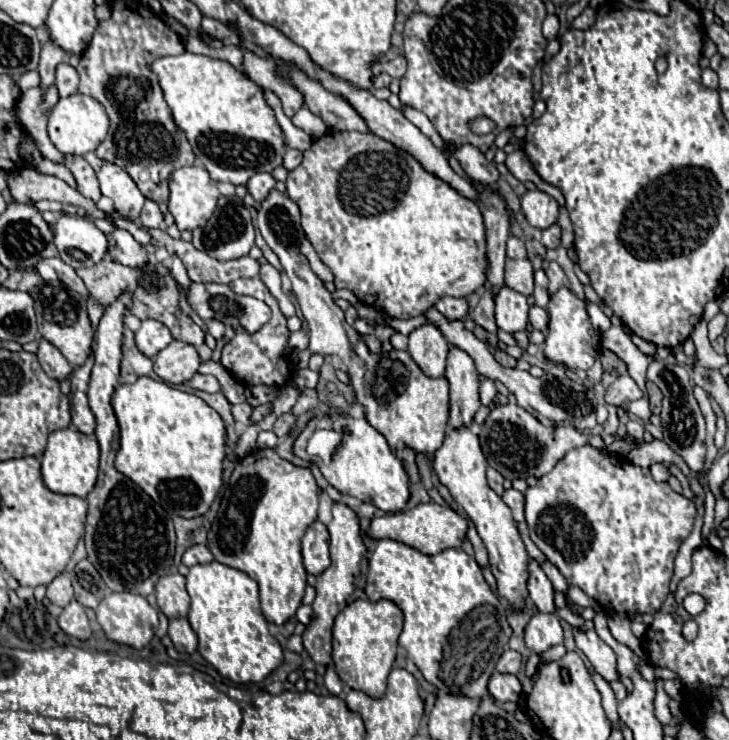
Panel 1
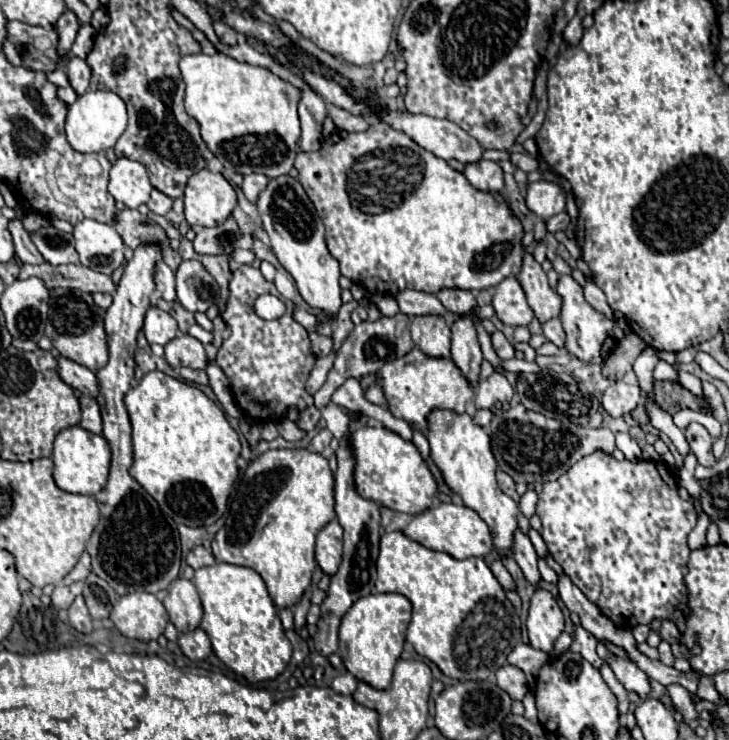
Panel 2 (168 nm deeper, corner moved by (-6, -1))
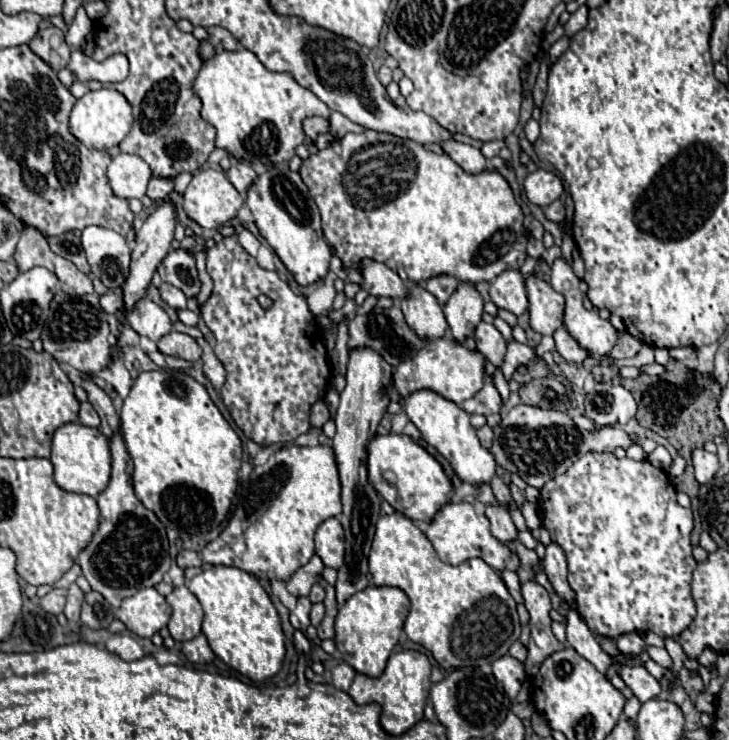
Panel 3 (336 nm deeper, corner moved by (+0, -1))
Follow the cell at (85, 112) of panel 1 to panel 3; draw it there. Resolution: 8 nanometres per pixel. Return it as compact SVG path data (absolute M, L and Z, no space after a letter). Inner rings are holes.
M99 89L85 93L73 107L69 115L69 131L77 137L87 149L111 149L123 141L131 129L131 105L115 89Z

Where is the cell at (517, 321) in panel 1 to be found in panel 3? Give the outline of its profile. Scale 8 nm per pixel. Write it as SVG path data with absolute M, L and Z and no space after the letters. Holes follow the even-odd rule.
M503 271L491 283L489 297L499 309L507 309L517 317L527 311L527 293L525 293L523 275L519 271Z

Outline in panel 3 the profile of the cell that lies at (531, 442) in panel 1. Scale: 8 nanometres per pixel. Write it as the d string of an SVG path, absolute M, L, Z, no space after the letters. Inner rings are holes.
M515 405L497 427L493 427L491 455L505 471L519 475L527 485L541 489L555 475L565 473L577 459L589 451L613 451L615 447L629 447L631 439L625 431L615 427L585 431L577 429L567 413L545 411L531 405Z

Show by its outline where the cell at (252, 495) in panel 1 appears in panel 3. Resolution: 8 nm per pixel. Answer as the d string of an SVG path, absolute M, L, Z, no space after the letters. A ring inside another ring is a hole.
M327 445L317 447L281 447L275 451L265 465L253 467L247 481L241 481L237 495L231 505L231 517L227 527L217 539L205 545L201 557L211 565L231 565L247 571L257 579L279 579L289 581L291 575L309 563L313 557L313 535L315 529L329 517L339 517L341 513L341 487L337 477L337 463L333 449Z

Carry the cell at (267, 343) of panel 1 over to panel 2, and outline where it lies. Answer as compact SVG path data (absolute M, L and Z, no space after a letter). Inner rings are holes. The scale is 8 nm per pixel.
M241 265L231 271L229 299L225 311L221 313L221 319L229 327L229 337L219 347L217 363L231 383L237 405L255 423L283 419L289 409L303 413L309 405L313 405L313 397L309 393L305 395L305 381L315 365L315 353L311 351L311 341L305 327L293 319L293 311L295 303L283 297L259 269ZM263 293L275 293L281 301L285 301L287 311L283 317L275 321L257 317L253 303Z

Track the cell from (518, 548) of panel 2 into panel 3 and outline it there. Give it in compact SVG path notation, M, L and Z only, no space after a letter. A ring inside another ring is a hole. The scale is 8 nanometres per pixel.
M487 507L485 511L487 519L491 521L491 533L497 541L501 543L509 543L513 539L517 539L517 529L509 515L509 511L505 507Z

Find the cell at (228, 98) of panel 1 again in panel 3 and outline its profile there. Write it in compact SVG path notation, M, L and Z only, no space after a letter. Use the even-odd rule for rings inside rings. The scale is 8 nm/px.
M247 49L217 51L211 59L203 61L193 81L193 93L201 99L201 117L217 131L215 145L233 159L251 163L255 169L289 163L295 147L305 141L301 121L311 116L329 119L331 115L329 107L309 89L297 85L289 73L267 71Z

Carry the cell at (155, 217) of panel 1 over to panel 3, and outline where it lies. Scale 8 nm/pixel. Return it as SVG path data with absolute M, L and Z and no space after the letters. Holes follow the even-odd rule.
M151 179L149 181L149 189L147 189L147 197L155 203L161 203L163 199L169 197L169 193L173 191L173 181L171 179Z

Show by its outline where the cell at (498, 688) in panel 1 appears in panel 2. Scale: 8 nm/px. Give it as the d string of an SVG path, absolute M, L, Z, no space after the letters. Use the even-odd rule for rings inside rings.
M503 665L497 669L497 685L509 693L511 699L523 699L527 695L527 681L525 673L515 665Z

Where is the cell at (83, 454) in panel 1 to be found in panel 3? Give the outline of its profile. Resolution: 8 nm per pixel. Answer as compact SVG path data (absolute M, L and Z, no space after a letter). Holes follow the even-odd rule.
M65 423L53 435L51 463L55 467L53 479L61 489L97 497L109 483L109 473L111 473L109 441L99 429L91 429L81 423Z

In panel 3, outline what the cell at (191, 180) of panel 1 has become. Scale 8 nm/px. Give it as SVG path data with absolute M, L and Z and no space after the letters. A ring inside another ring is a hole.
M207 169L193 175L183 195L183 209L201 227L217 229L241 209L241 195L223 171Z

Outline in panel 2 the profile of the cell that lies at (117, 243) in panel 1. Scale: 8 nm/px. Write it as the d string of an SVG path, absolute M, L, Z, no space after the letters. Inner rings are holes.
M159 263L157 265L155 285L157 285L157 291L161 293L161 297L165 301L173 301L175 299L175 273L171 271L171 267L167 263Z

